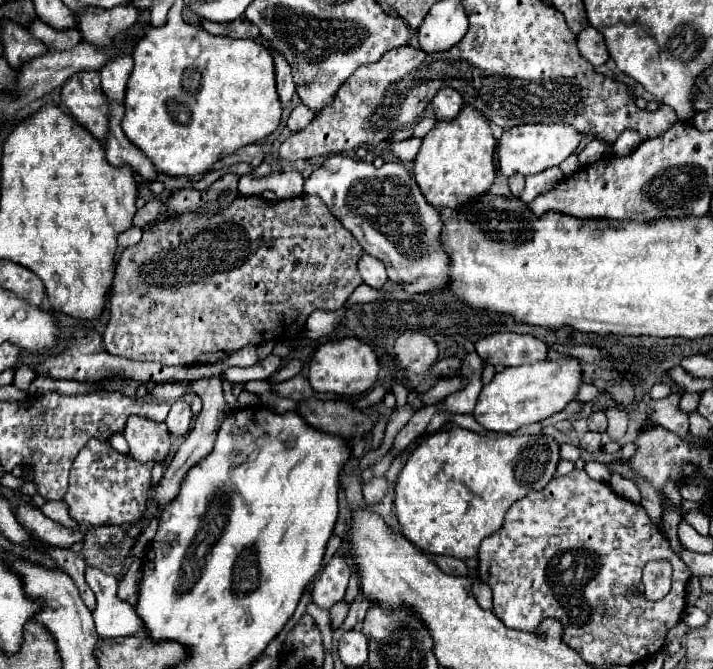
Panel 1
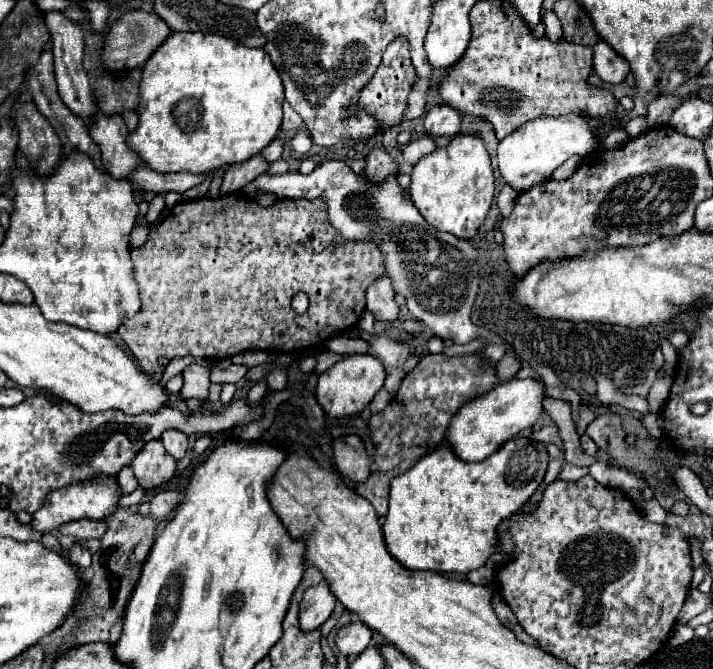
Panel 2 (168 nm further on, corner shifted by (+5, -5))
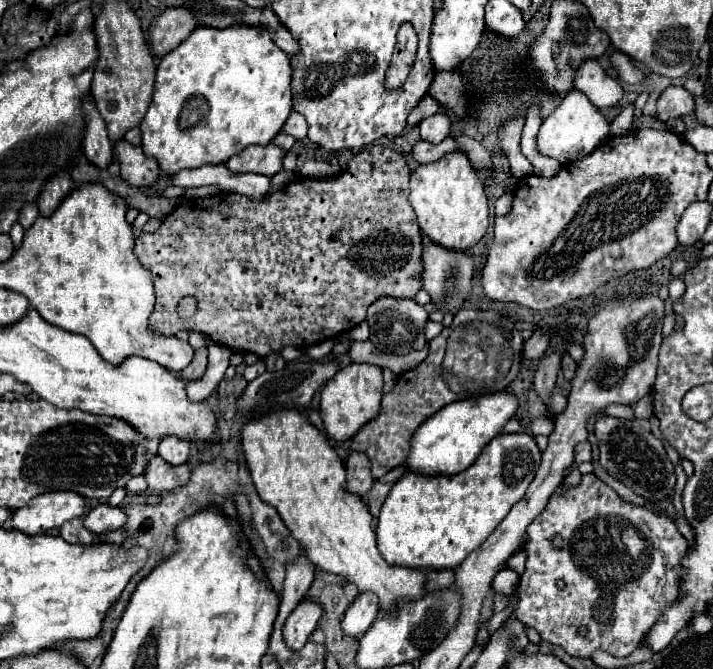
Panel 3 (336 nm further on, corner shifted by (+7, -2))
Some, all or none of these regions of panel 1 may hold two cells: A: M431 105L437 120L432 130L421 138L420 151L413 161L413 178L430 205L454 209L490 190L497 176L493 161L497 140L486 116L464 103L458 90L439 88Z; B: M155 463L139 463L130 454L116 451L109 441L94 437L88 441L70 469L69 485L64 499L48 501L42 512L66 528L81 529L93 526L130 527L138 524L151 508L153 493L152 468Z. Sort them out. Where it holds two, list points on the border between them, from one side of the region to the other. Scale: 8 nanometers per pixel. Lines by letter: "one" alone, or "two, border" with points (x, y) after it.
A: two, border (464, 103), (460, 111), (452, 118), (437, 119)
B: two, border (63, 499), (69, 515), (82, 527)

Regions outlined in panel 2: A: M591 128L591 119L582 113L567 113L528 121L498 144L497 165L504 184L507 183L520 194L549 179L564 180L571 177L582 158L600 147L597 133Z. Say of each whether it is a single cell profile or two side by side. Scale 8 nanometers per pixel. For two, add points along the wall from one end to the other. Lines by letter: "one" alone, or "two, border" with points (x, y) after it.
A: two, border (581, 158), (573, 155), (565, 160), (551, 174), (552, 178)

